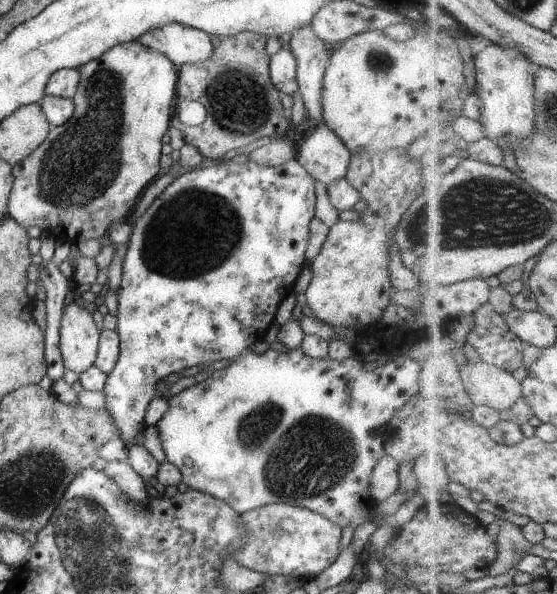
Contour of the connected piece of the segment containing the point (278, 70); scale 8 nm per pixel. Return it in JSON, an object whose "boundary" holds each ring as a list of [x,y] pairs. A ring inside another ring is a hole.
{"boundary":[[[281,48],[269,56],[269,76],[281,95],[292,95],[298,89],[295,81],[296,58],[290,50]]]}

